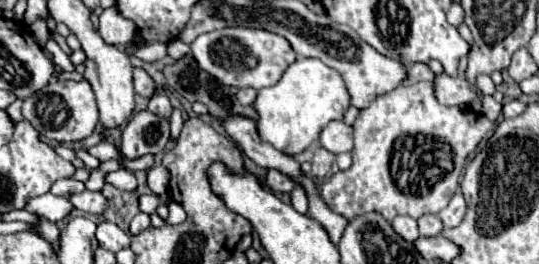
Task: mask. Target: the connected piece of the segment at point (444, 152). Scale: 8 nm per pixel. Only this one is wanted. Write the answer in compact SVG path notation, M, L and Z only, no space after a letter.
M421 81L417 85L401 85L395 91L377 97L367 109L359 111L353 123L353 165L345 171L331 175L321 185L323 201L339 215L353 219L361 213L377 211L387 221L397 215L409 215L419 219L425 213L439 213L457 189L459 173L469 153L473 153L479 141L493 129L493 123L475 111L441 105L435 97L433 83Z

